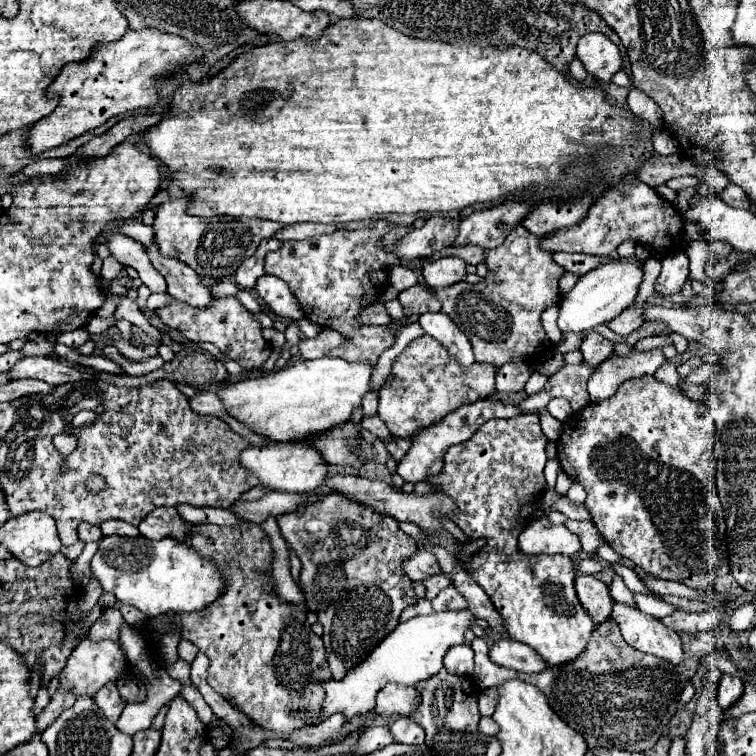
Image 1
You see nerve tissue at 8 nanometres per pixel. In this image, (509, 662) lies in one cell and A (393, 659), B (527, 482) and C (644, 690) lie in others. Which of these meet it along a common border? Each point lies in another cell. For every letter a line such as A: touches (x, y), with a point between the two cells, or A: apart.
A: apart
B: touches (531, 648)
C: touches (511, 668)

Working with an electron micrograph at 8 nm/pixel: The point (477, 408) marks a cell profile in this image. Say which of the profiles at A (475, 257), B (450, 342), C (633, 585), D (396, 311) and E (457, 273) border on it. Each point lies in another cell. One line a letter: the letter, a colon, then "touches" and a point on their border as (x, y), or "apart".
A: apart
B: apart
C: apart
D: apart
E: apart

